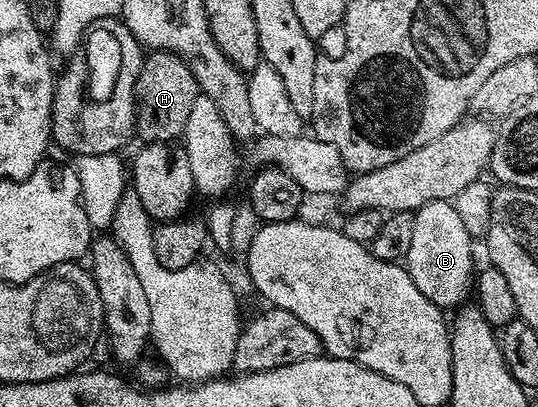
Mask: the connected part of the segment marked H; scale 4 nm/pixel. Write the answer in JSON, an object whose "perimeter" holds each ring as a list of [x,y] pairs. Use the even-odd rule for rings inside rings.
{"perimeter":[[[149,50],[144,56],[140,77],[136,82],[136,130],[144,143],[171,143],[179,140],[186,129],[190,109],[201,94],[194,73],[181,56],[170,51]]]}

